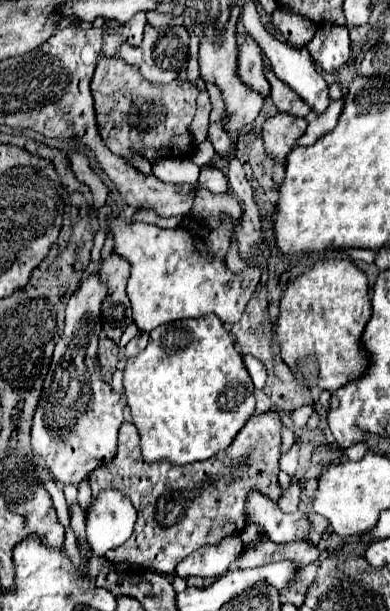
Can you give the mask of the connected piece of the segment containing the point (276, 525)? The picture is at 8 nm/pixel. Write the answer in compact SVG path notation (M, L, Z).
M251 492L245 502L247 520L251 524L259 524L273 542L289 542L293 538L309 540L309 512L312 512L312 502L299 501L295 514L285 514L261 492Z

